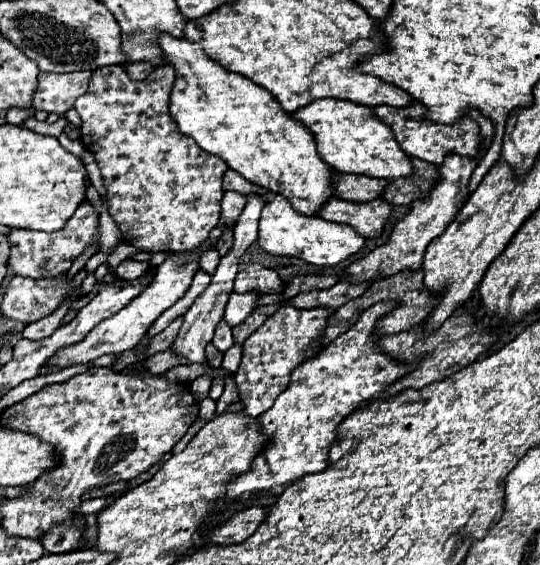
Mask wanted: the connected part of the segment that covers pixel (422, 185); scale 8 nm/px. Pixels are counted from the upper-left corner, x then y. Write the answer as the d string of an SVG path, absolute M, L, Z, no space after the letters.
M411 158L411 164L413 164L413 174L407 176L407 178L397 178L397 180L391 180L387 184L387 188L383 190L383 200L387 200L389 204L411 204L413 200L425 196L433 182L437 180L437 172L435 172L435 166L425 162L425 160L419 160L419 158Z

